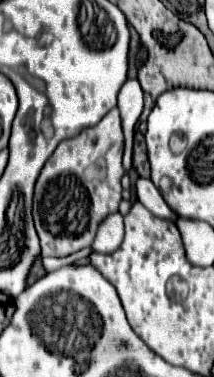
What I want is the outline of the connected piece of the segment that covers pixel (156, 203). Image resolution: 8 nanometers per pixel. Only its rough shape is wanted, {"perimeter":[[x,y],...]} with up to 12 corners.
{"perimeter":[[150,179],[136,181],[136,195],[146,209],[170,221],[178,215]]}

